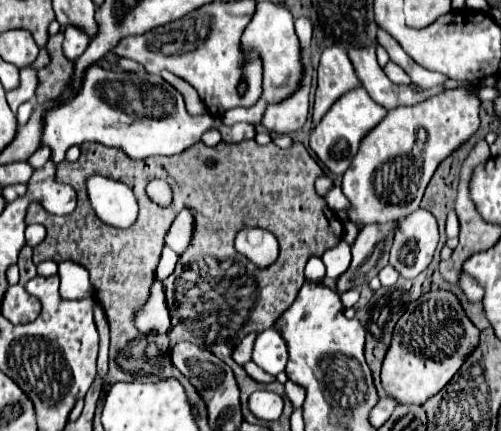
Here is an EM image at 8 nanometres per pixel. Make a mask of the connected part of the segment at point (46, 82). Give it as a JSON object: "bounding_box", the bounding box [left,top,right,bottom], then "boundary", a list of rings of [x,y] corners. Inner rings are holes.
{"bounding_box":[37,31,73,103],"boundary":[[[61,31],[57,35],[49,37],[47,51],[49,51],[51,63],[39,71],[39,91],[37,91],[39,103],[59,97],[63,93],[63,89],[67,87],[67,83],[71,81],[73,63],[69,59],[65,59],[65,55],[61,51],[61,43],[63,43]]]}

